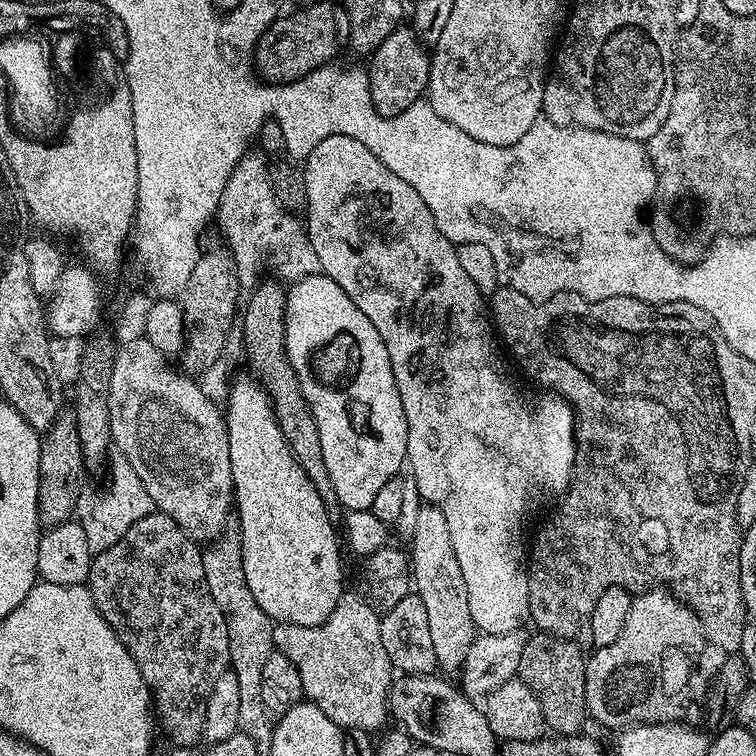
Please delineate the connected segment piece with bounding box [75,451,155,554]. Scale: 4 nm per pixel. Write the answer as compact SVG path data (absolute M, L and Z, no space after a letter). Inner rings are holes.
M113 451L109 455L110 482L104 490L96 490L91 486L81 489L79 500L76 503L76 520L85 531L86 542L92 552L104 552L118 542L130 526L155 511L155 504L147 493L142 480L138 478L134 468L121 452Z

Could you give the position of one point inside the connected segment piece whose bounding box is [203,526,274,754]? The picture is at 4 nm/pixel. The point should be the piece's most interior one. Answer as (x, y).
(249, 629)

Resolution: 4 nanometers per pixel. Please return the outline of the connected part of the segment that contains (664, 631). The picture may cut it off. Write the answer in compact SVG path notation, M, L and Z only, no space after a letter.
M657 586L633 595L626 626L610 646L602 646L587 657L586 702L587 715L608 728L623 730L638 724L686 724L691 725L692 708L701 707L706 693L712 686L712 677L722 666L725 652L714 646L700 626L700 620L688 605L673 596L671 591Z

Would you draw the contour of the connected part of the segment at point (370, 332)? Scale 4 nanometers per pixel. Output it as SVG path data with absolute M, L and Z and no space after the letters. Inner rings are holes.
M326 275L307 276L295 281L286 292L286 354L290 358L290 366L294 366L294 374L298 374L298 386L302 386L302 394L314 414L314 422L318 422L318 438L322 438L322 458L326 458L326 470L330 472L330 482L334 482L334 494L336 503L341 509L352 511L366 511L371 509L374 497L385 482L393 479L396 472L406 464L408 454L408 427L406 426L406 414L402 410L402 398L398 394L398 386L394 382L394 370L390 366L390 354L386 354L386 342L382 342L382 334L374 330L370 318L350 302L346 290L338 286Z

